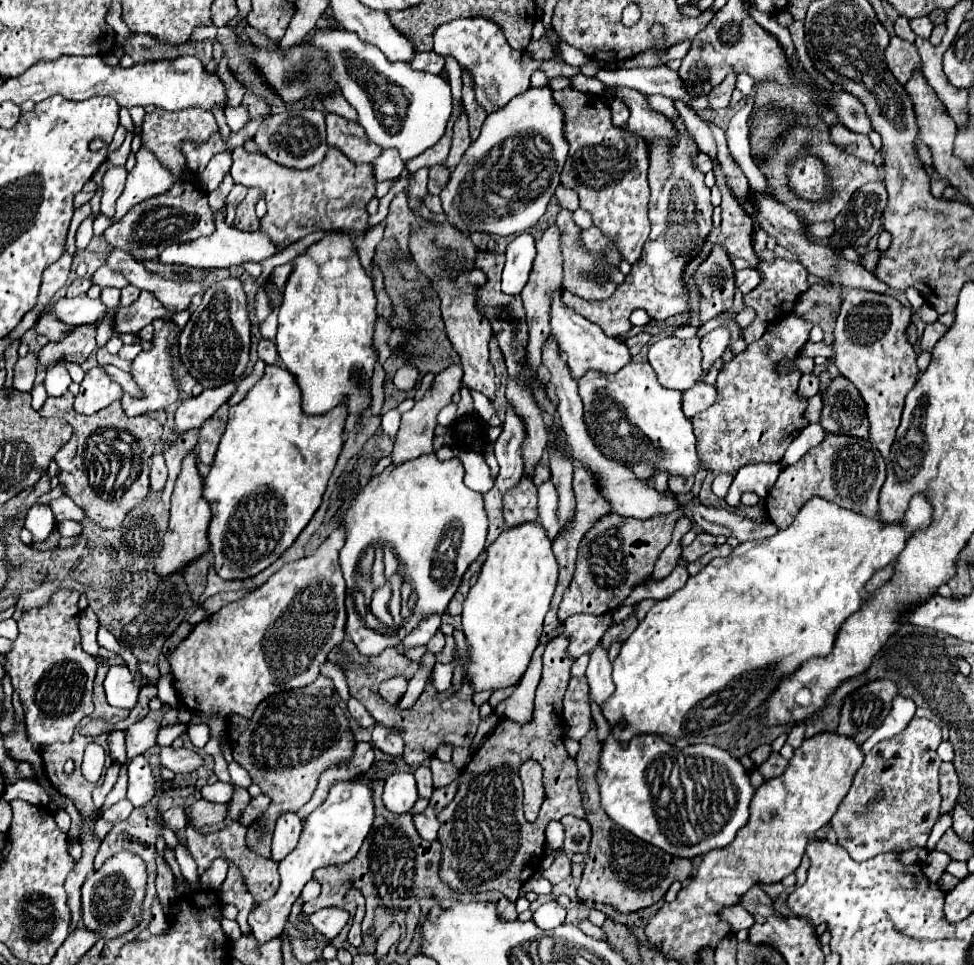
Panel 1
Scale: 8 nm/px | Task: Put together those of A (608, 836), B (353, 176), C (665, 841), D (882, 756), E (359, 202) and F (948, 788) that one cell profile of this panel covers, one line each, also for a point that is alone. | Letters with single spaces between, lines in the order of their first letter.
A
B E
C
D
F

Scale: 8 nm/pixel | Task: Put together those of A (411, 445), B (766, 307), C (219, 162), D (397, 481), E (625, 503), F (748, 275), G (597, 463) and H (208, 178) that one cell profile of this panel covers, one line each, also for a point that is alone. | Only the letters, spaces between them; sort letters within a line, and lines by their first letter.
A
B
C H
D
E G
F

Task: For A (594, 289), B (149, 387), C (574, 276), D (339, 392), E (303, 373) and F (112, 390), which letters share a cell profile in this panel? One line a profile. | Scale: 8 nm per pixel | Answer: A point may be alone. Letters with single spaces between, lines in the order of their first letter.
A C
B
D E
F

